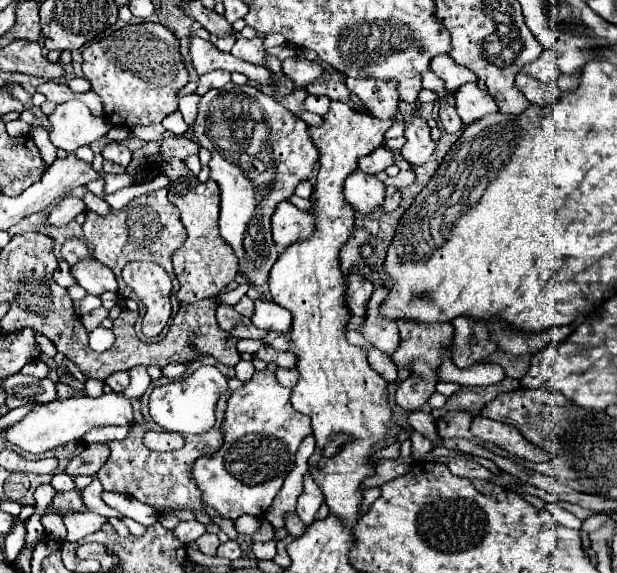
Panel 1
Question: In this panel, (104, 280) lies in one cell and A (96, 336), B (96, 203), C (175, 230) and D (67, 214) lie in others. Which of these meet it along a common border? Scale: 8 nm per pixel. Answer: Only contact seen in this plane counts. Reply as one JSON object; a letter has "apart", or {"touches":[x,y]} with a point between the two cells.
{"A":"apart","B":"apart","C":{"touches":[110,269]},"D":"apart"}

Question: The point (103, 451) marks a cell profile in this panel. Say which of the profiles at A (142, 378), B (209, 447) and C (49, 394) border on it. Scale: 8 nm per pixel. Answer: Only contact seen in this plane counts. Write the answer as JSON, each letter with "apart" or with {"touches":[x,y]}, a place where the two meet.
{"A":"apart","B":{"touches":[108,458]},"C":"apart"}

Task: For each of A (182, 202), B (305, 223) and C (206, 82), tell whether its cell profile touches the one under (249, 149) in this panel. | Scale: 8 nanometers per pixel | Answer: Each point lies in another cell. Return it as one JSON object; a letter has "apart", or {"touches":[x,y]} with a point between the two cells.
{"A":{"touches":[218,226]},"B":{"touches":[270,225]},"C":{"touches":[216,89]}}

